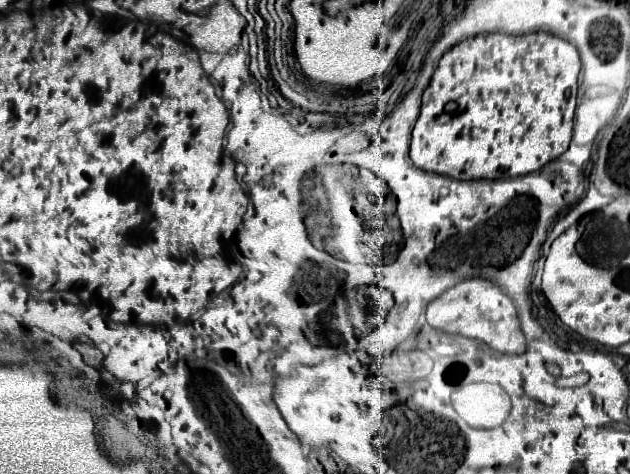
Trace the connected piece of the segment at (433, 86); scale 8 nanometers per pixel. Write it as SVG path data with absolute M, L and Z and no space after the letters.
M499 32L477 34L477 36L469 38L469 40L463 40L463 42L455 44L439 60L439 66L435 68L435 72L431 76L431 82L423 92L423 106L421 106L419 120L417 120L415 128L413 128L409 158L421 170L451 176L451 178L457 178L457 180L513 178L513 176L529 174L533 170L543 168L549 160L559 158L569 148L571 130L573 130L573 112L577 107L579 68L581 68L581 62L579 62L577 48L573 44L569 44L567 40L563 40L563 38L555 36L555 34L549 34L549 32L531 32L531 34L523 34L523 36L509 36L509 34L499 34Z

